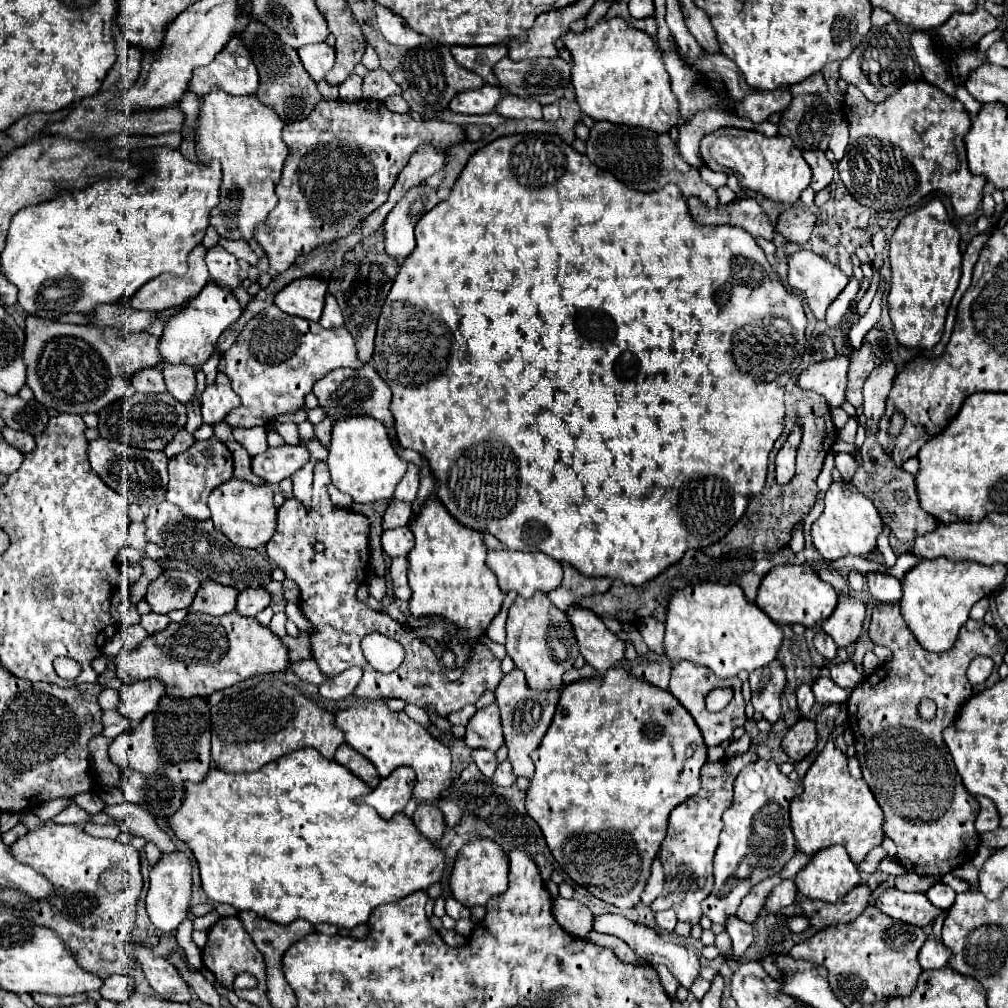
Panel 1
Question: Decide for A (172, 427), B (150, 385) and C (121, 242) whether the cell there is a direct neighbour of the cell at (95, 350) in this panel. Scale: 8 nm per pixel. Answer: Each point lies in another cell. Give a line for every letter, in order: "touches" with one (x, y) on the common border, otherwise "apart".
A: touches (116, 399)
B: touches (139, 369)
C: touches (42, 317)

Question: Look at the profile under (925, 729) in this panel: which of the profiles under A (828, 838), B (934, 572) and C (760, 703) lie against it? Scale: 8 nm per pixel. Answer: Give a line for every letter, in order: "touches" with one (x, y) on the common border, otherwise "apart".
A: touches (878, 804)
B: touches (921, 643)
C: apart

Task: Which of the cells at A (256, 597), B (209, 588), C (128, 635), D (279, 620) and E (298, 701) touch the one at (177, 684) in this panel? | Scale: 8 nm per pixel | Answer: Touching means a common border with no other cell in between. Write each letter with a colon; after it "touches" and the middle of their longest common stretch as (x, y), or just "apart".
A: touches (243, 615)
B: touches (210, 614)
C: touches (137, 645)
D: touches (274, 633)
E: touches (248, 678)

